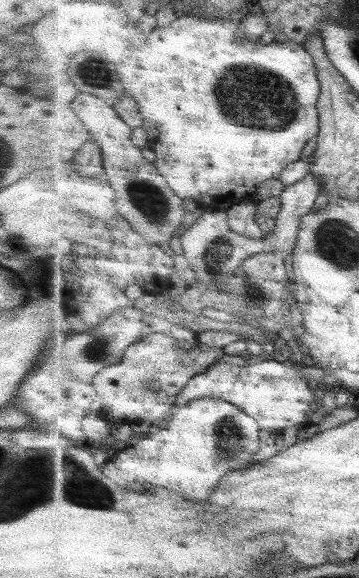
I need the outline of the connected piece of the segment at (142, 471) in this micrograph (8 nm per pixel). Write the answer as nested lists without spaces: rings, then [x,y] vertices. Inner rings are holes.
[[[215,397],[194,399],[176,411],[165,429],[157,430],[154,435],[142,439],[137,445],[127,447],[119,455],[108,459],[109,465],[105,469],[102,468],[102,471],[105,471],[105,475],[109,475],[109,479],[113,482],[127,489],[131,489],[129,485],[137,481],[151,483],[155,487],[179,491],[181,495],[187,495],[187,499],[195,499],[193,503],[207,503],[209,495],[215,491],[213,487],[217,487],[225,475],[256,464],[253,455],[263,446],[262,430],[258,419],[251,417],[233,402]]]

